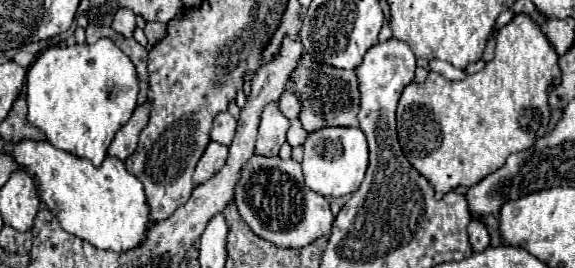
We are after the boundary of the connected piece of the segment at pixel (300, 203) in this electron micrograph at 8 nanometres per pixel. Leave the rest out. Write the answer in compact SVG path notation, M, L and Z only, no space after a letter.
M254 154L248 164L244 164L240 180L234 186L234 202L238 206L240 216L246 220L254 234L282 248L304 248L318 236L328 236L334 222L326 198L306 186L302 168L292 158L262 158Z

